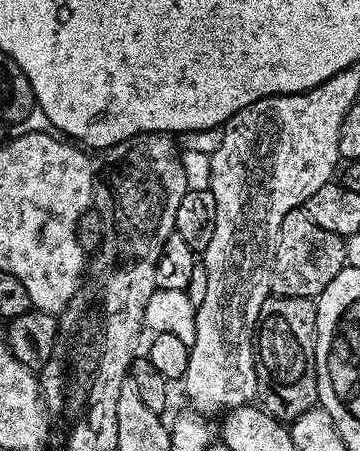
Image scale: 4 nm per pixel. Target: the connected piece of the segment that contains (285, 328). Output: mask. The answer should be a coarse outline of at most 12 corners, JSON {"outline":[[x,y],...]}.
{"outline":[[268,296],[255,335],[271,417],[316,409],[315,302]]}

